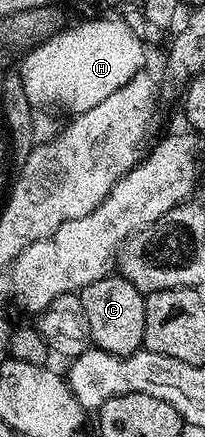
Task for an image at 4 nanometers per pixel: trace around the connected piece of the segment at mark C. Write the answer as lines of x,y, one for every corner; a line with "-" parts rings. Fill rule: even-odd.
106,277
81,294
84,315
88,319
90,339
95,350
114,359
133,356
143,348
146,339
147,298
125,278

